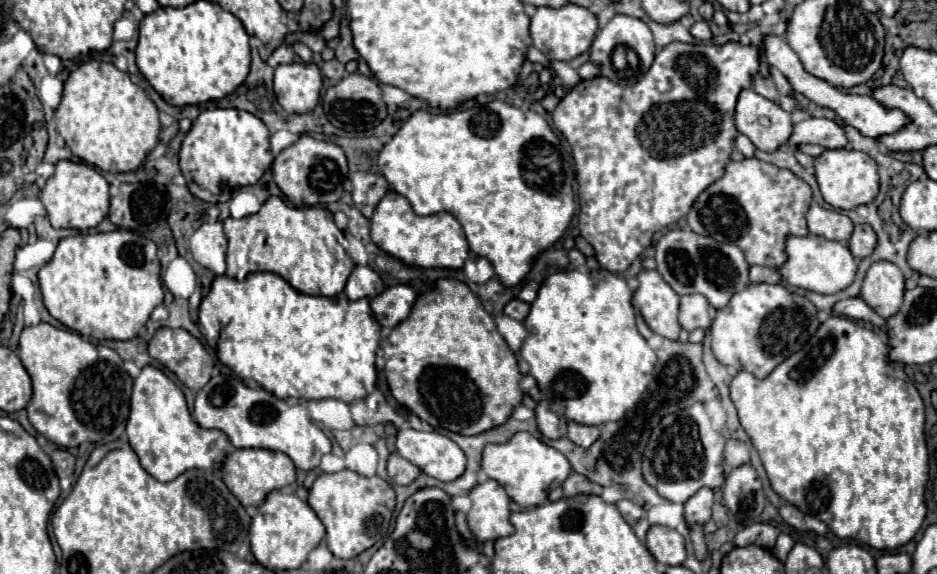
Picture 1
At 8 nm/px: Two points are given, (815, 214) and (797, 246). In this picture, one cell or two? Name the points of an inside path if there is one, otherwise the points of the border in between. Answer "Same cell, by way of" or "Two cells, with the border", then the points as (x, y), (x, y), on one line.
Two cells, with the border (809, 232), (812, 232), (814, 235), (822, 235), (822, 237), (826, 237), (826, 239), (831, 239), (832, 241), (840, 241), (840, 243), (847, 244)

